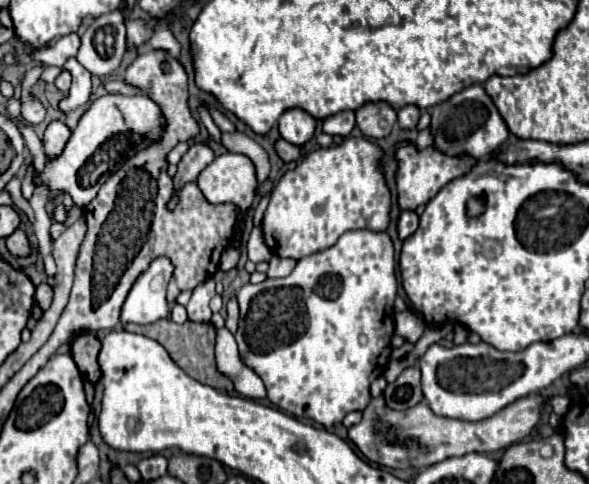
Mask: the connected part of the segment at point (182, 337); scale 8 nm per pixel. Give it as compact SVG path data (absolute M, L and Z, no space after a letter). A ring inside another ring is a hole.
M159 320L159 322L153 322L153 324L147 324L147 326L137 326L137 324L127 324L123 326L125 330L129 332L135 332L135 334L143 334L147 338L153 338L157 340L159 344L165 346L165 350L171 354L171 358L177 362L179 368L183 368L191 378L195 378L197 382L201 384L207 384L215 390L223 390L223 392L229 392L231 396L237 394L231 380L227 380L223 374L217 372L215 368L215 354L213 354L213 346L215 346L215 336L217 336L217 330L211 322L183 322L183 324L175 324L173 320Z

